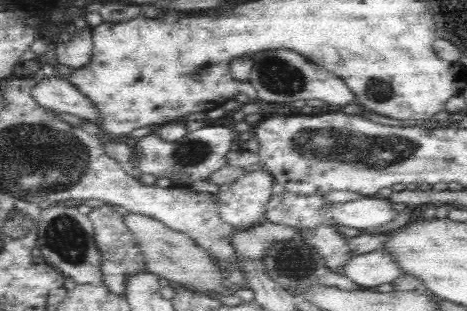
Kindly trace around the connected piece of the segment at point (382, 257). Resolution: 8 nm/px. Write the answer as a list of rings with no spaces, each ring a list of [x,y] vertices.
[[[374,250],[352,255],[341,274],[362,289],[374,289],[382,283],[392,283],[400,276],[400,270],[386,250]]]

